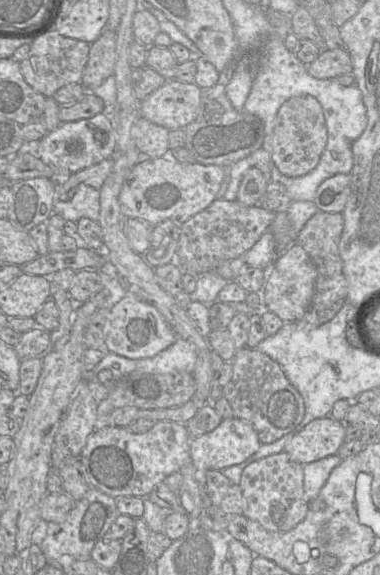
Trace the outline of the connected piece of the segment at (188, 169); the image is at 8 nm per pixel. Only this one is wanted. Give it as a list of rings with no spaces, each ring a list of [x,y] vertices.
[[[172,150],[160,158],[145,159],[132,168],[123,182],[119,194],[121,211],[128,218],[144,220],[153,226],[166,219],[183,223],[216,199],[228,168],[199,162],[181,163],[172,157]]]

